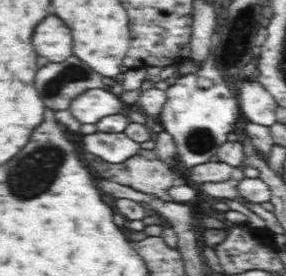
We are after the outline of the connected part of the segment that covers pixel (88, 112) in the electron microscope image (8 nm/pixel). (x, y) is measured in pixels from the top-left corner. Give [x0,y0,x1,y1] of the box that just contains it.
[70,89,126,123]

